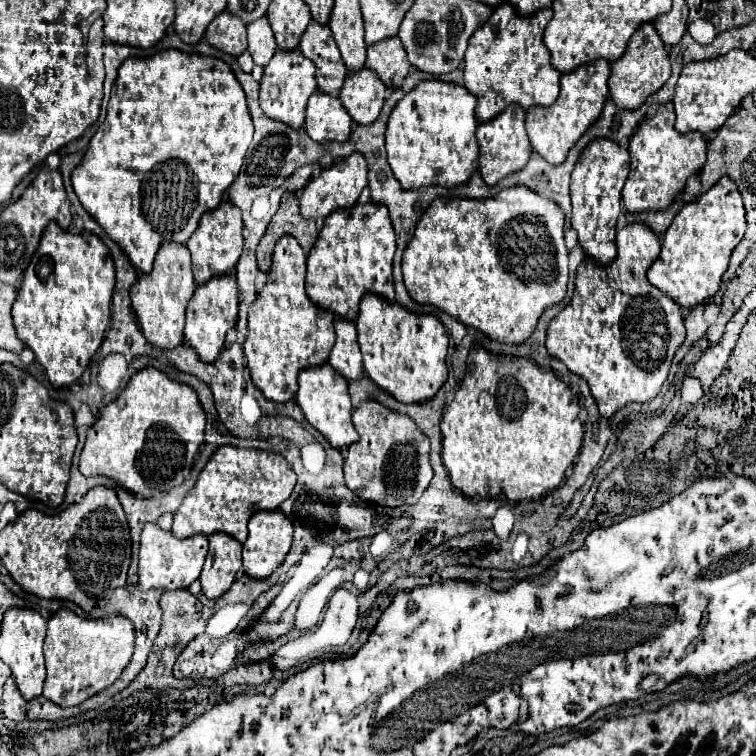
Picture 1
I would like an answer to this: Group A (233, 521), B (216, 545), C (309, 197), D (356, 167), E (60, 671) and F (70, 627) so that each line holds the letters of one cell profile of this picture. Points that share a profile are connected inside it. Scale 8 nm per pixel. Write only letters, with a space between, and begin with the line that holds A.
A
B
C D
E F

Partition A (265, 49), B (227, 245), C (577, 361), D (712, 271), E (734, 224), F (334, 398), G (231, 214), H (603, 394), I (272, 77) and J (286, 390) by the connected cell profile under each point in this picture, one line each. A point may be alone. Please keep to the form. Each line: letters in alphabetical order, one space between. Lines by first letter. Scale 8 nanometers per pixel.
A
B G
C H
D E
F
I
J

